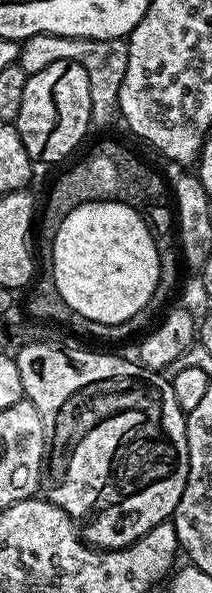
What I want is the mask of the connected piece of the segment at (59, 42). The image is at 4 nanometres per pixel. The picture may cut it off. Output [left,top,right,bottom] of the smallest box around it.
[17,32,129,129]

